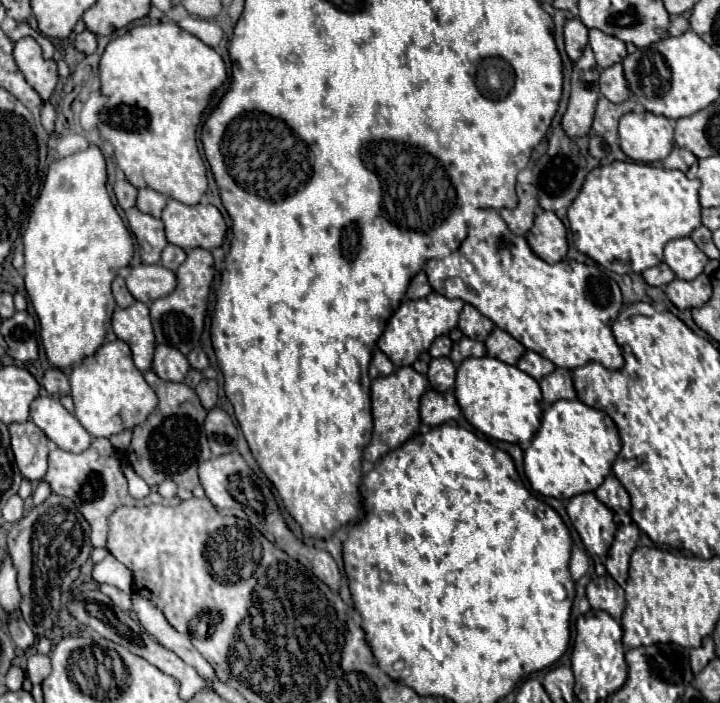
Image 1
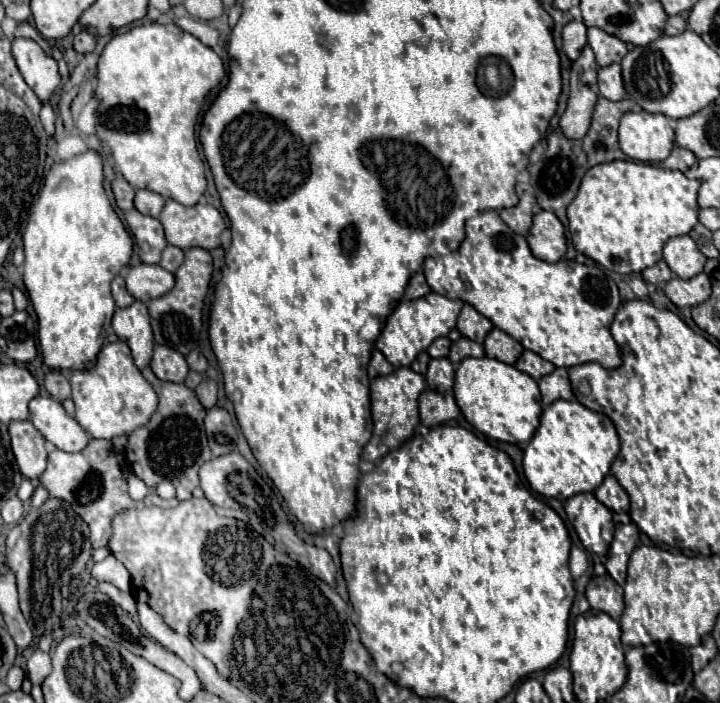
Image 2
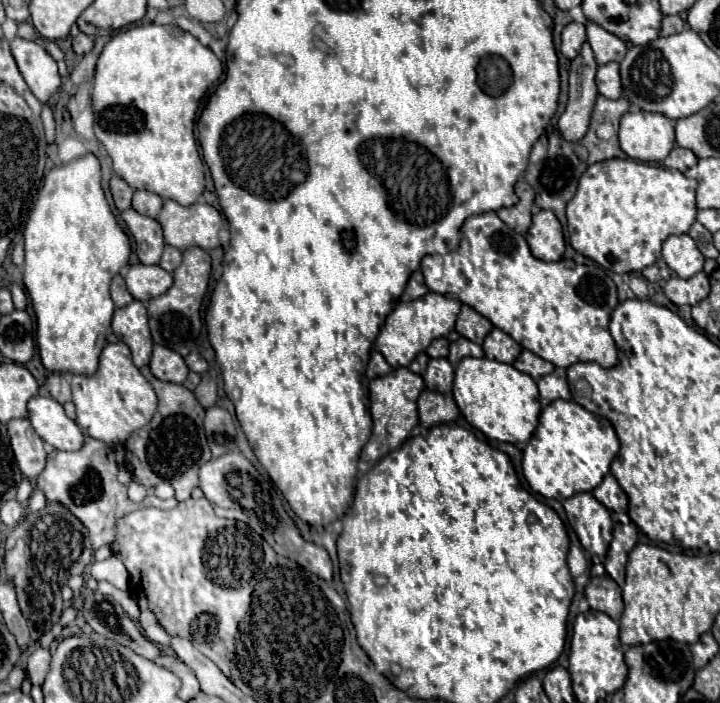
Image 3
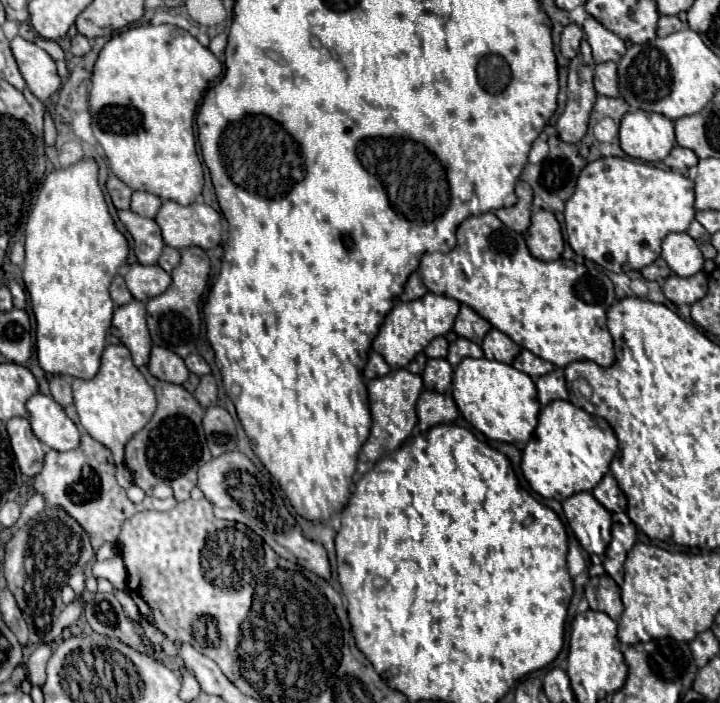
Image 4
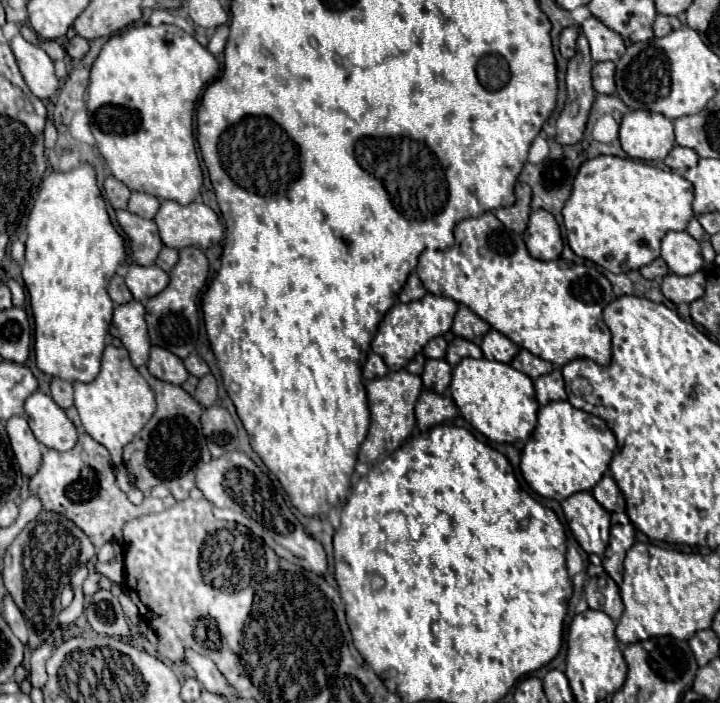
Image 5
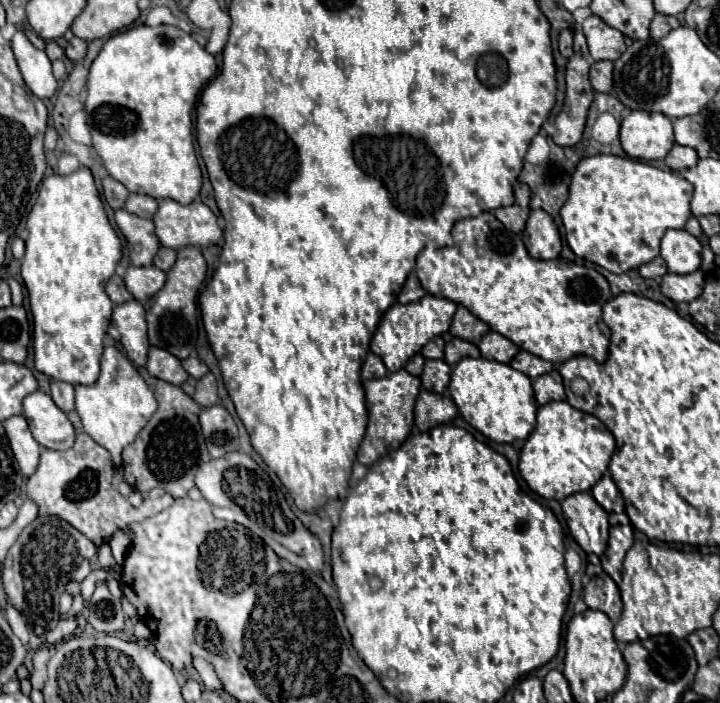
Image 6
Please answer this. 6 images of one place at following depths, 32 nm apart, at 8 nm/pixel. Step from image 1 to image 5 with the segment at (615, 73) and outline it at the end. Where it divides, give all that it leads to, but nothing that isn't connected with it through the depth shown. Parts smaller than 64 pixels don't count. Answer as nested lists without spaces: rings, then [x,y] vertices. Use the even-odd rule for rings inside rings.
[[[596,62],[592,68],[592,84],[596,92],[614,92],[614,62]]]

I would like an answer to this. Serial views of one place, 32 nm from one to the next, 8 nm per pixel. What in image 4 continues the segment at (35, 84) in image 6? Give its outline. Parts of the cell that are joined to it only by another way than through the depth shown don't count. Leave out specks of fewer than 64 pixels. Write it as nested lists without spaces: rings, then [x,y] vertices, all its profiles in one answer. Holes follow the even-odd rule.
[[[16,36],[10,42],[10,48],[30,92],[38,100],[46,102],[60,88],[54,60],[42,48],[38,48],[34,42],[24,40],[22,36]]]

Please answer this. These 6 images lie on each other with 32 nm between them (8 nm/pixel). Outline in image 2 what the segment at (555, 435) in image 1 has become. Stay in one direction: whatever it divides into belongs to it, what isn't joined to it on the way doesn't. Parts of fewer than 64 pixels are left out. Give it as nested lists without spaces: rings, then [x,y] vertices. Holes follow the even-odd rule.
[[[556,400],[542,412],[540,426],[524,450],[524,476],[534,492],[562,502],[580,492],[594,492],[610,472],[618,450],[620,440],[608,416],[596,414],[576,400]]]

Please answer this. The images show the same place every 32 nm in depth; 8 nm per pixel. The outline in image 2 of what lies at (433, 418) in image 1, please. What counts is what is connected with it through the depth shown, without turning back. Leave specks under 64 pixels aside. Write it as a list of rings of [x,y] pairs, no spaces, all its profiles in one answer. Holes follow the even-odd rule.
[[[424,390],[418,398],[418,406],[420,406],[420,422],[428,428],[454,420],[460,414],[460,408],[456,406],[452,394],[440,394],[434,390]]]

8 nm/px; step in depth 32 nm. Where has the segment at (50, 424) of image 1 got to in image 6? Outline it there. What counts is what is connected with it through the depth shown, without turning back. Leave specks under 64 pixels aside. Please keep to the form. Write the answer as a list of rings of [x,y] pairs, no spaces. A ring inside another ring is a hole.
[[[36,390],[24,398],[24,418],[38,444],[52,450],[68,450],[74,444],[74,428],[54,400]]]

